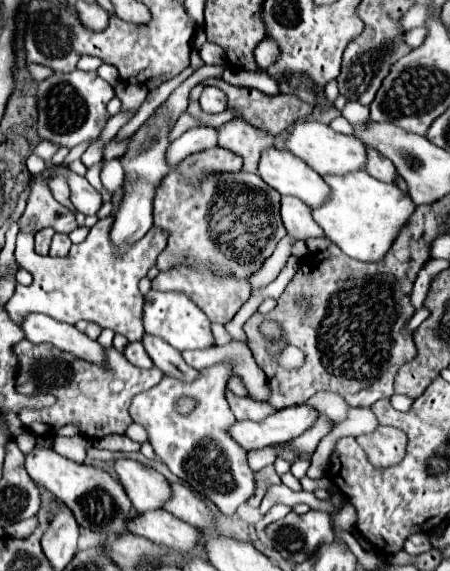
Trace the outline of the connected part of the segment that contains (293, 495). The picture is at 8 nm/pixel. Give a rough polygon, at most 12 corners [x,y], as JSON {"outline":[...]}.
{"outline":[[278,484],[266,492],[260,512],[274,504],[308,504],[312,510],[326,510],[328,502],[318,502],[312,492],[292,492]]}

